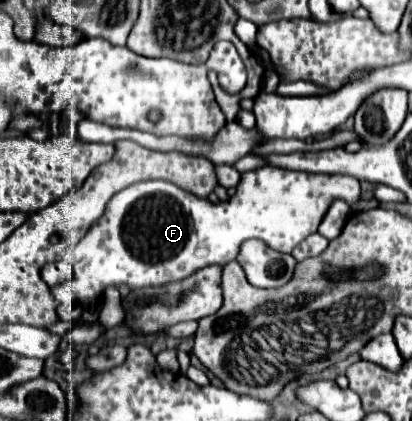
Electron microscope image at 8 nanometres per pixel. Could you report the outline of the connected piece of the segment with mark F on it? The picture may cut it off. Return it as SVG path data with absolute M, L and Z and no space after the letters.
M272 165L242 173L242 185L238 185L230 201L218 205L206 205L206 199L188 193L170 181L140 181L122 189L114 199L110 199L106 213L76 245L74 279L66 281L66 287L70 287L70 291L76 295L78 307L84 311L94 311L102 303L108 287L118 289L128 285L130 289L144 289L182 281L208 265L230 263L238 257L242 243L248 239L260 239L274 251L292 253L292 249L298 247L310 233L318 231L318 225L334 199L344 199L348 205L352 205L358 201L360 192L360 183L354 177L290 171Z

